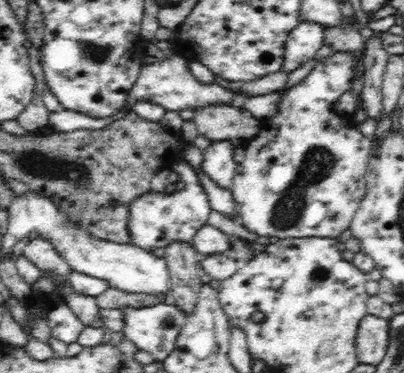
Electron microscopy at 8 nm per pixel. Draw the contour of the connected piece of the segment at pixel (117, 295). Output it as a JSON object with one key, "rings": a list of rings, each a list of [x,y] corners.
{"rings":[[[111,287],[94,298],[96,298],[96,303],[100,309],[121,310],[125,307],[150,307],[160,304],[164,302],[165,296],[139,294],[138,292],[127,292]]]}

